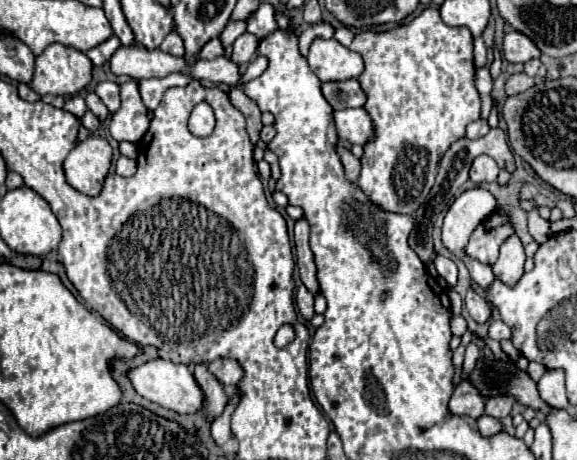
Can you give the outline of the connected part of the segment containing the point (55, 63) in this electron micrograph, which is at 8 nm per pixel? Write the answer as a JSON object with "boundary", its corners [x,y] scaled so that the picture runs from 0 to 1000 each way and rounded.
{"boundary":[[[90,93],[62,124],[52,189],[69,207],[132,207],[159,176],[156,128],[114,98]]]}

